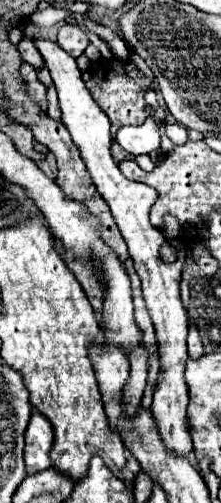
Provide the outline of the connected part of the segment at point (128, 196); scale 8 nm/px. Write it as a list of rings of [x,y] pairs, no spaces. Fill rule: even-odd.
[[[35,39],[35,47],[41,51],[45,65],[53,77],[57,95],[59,95],[59,109],[63,113],[63,125],[67,127],[73,143],[81,151],[81,159],[87,165],[87,171],[91,175],[93,185],[97,187],[99,195],[105,199],[105,203],[111,209],[111,215],[115,223],[121,229],[121,235],[129,247],[129,255],[135,261],[135,269],[141,277],[143,283],[143,299],[147,305],[147,311],[151,315],[153,327],[155,327],[155,337],[157,337],[157,347],[159,347],[159,381],[153,393],[153,403],[151,411],[155,415],[157,427],[161,431],[161,437],[165,445],[179,453],[179,455],[189,455],[193,449],[191,445],[191,435],[185,429],[185,417],[187,417],[187,405],[189,405],[189,389],[185,385],[185,361],[189,359],[187,355],[187,313],[181,305],[179,299],[179,283],[181,283],[181,269],[183,269],[183,257],[171,265],[165,265],[159,259],[159,247],[167,241],[161,231],[153,229],[149,223],[149,211],[153,203],[157,201],[157,191],[145,183],[135,183],[125,179],[125,175],[119,171],[119,165],[109,153],[111,147],[111,131],[109,131],[109,117],[95,105],[91,93],[87,91],[81,71],[75,63],[75,59],[63,51],[59,45],[45,41],[45,39]]]

